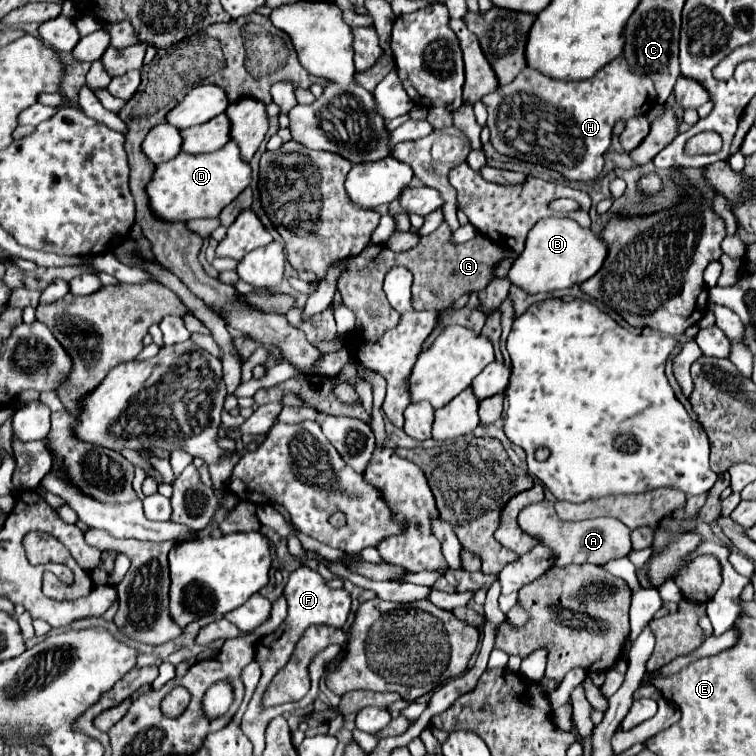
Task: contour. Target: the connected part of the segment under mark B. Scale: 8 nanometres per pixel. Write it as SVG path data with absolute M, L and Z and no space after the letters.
M550 216L538 220L528 232L526 248L518 254L508 270L508 280L528 294L566 290L574 284L582 284L586 278L594 276L606 258L606 246L602 246L600 236L586 228L580 228L570 218Z

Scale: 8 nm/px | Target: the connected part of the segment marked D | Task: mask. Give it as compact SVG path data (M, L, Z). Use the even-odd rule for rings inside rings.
M228 142L210 154L186 154L180 152L176 158L156 166L150 182L146 184L150 212L162 222L190 222L196 218L218 218L224 206L228 206L248 184L250 166L240 158L238 146Z

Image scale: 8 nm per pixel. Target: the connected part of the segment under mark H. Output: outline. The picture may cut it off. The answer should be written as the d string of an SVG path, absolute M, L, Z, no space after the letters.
M622 56L608 62L598 74L590 80L578 82L560 82L538 74L536 70L524 68L510 84L496 88L492 94L482 98L488 110L488 130L490 142L496 152L518 158L524 162L540 164L550 170L560 172L568 180L588 182L602 174L604 168L604 152L610 148L612 130L618 120L628 120L634 116L644 116L650 112L652 104L656 104L656 92L650 78L642 78L630 72L626 60Z

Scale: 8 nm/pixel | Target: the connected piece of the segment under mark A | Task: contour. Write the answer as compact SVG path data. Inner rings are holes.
M544 500L538 504L526 506L518 516L520 528L534 538L538 544L550 548L554 556L554 566L564 568L570 564L606 564L616 558L624 558L630 552L630 528L618 518L594 518L582 522L564 522L556 516L554 504Z

